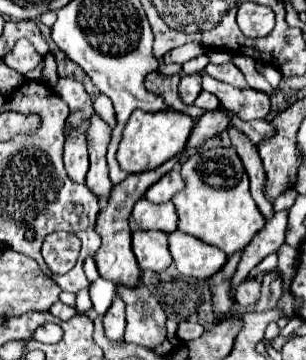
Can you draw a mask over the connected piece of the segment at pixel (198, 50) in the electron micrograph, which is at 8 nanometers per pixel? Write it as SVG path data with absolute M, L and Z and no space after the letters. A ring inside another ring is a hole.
M190 42L185 45L175 48L162 57L165 64L179 63L183 64L199 55L206 52L206 47L199 45L199 43Z

